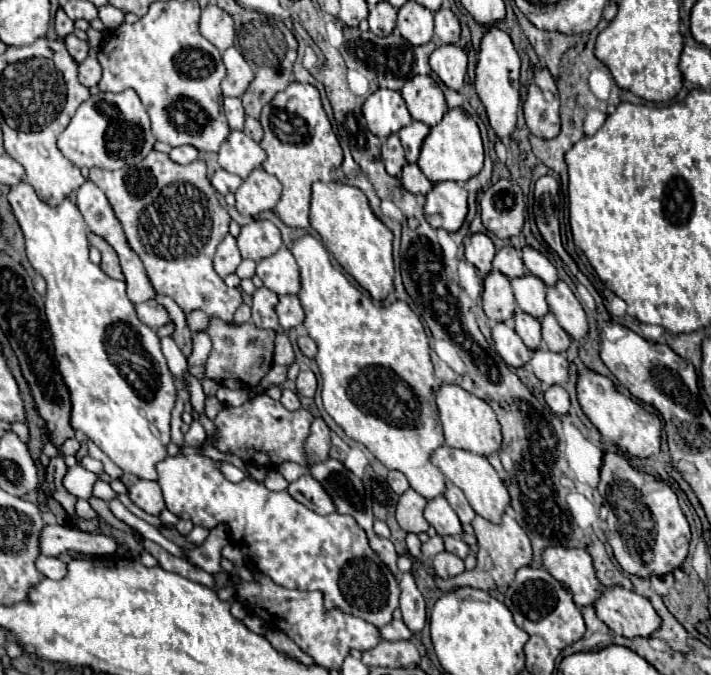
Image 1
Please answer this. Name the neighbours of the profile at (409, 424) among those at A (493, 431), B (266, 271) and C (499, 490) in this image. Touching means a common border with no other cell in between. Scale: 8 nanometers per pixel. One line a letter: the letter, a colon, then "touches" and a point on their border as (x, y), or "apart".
A: touches (438, 414)
B: touches (297, 269)
C: touches (436, 465)

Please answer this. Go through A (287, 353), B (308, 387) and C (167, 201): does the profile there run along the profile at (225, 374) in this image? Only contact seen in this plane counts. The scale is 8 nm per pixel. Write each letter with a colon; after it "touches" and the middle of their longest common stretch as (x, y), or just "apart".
A: touches (274, 347)
B: apart
C: touches (220, 317)

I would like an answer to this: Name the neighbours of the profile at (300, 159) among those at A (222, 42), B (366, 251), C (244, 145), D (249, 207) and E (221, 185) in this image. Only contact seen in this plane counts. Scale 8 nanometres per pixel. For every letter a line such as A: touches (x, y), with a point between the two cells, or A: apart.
A: apart
B: touches (311, 194)
C: touches (264, 152)
D: touches (280, 184)
E: apart

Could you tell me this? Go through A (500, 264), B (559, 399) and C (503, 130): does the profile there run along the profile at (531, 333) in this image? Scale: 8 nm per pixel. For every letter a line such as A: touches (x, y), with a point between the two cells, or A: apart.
A: apart
B: apart
C: apart

